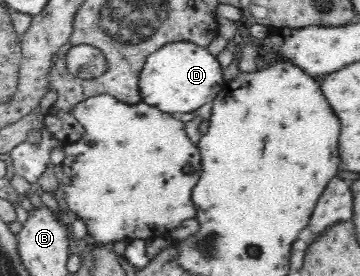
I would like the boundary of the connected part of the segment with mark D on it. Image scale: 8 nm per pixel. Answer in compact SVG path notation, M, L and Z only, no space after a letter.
M180 40L169 42L146 57L139 76L139 88L142 101L178 116L178 114L192 112L206 102L212 102L220 90L222 92L225 90L225 81L222 76L222 66L215 54L212 54L205 46L200 46L192 41Z

